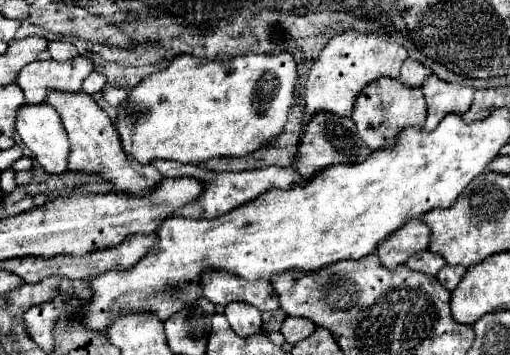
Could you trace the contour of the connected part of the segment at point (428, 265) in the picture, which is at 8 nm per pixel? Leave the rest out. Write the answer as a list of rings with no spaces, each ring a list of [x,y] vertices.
[[[424,249],[424,251],[418,251],[418,255],[412,255],[406,265],[414,271],[420,271],[426,275],[436,275],[446,265],[446,261],[444,261],[444,257]]]

